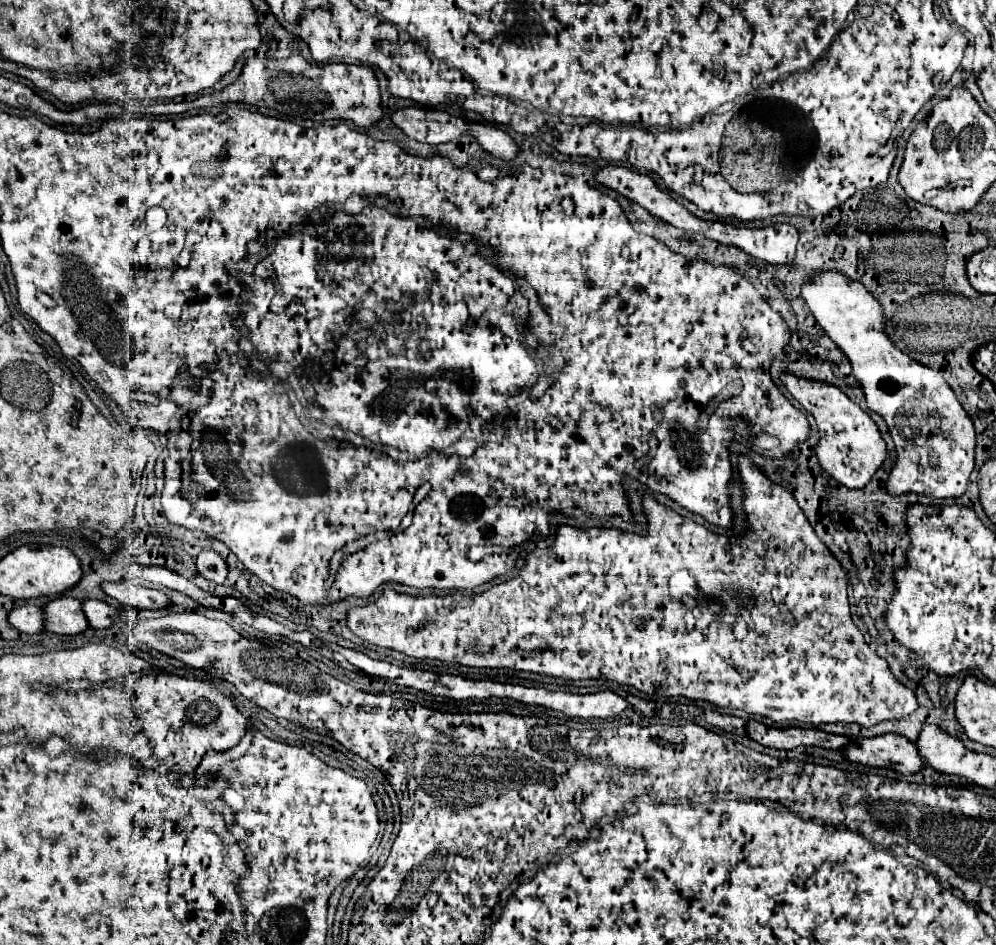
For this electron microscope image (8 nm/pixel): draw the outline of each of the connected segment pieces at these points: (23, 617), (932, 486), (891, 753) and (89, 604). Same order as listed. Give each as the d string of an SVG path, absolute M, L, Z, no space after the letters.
M24 604L14 608L8 614L8 620L14 628L18 628L24 634L38 634L44 630L44 622L46 622L46 614L42 612L40 606L32 606L32 604Z
M820 270L814 272L810 280L802 286L802 298L808 304L810 312L814 314L818 326L838 344L838 348L848 356L854 376L860 382L868 408L880 414L890 430L890 436L896 444L896 462L888 476L886 488L890 494L906 494L918 492L934 498L958 498L966 492L970 482L970 474L974 470L974 422L970 416L960 408L952 388L946 384L942 372L932 370L904 352L900 352L894 342L886 334L886 318L884 308L878 304L876 296L864 288L862 282L850 280L846 274L836 270Z
M898 734L854 740L844 750L844 756L850 762L874 768L888 768L900 774L916 774L926 766L926 762L922 762L922 756L918 756L918 746Z
M84 600L82 608L92 628L110 628L118 620L118 610L102 600Z

